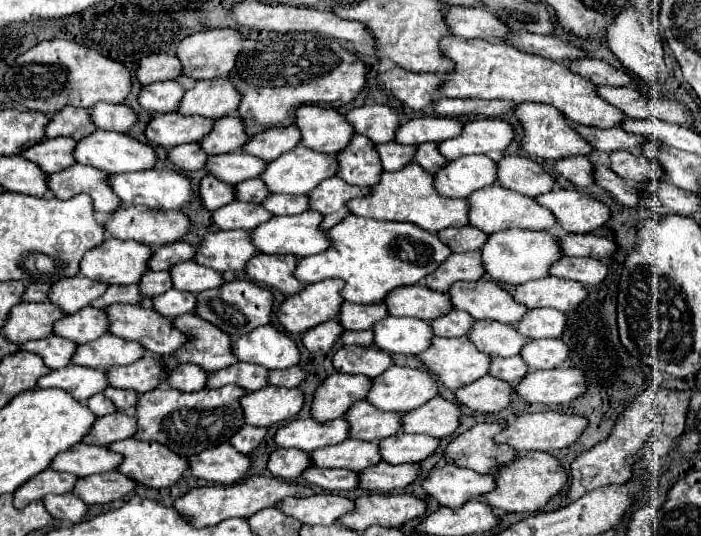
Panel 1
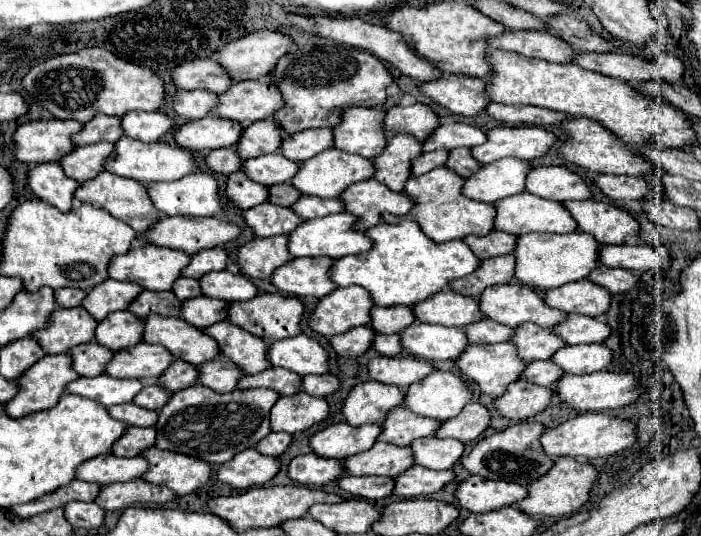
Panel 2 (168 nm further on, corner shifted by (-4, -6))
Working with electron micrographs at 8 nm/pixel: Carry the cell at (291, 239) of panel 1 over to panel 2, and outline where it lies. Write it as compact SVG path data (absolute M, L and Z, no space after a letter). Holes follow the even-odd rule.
M334 213L328 217L320 219L310 219L302 221L292 233L288 233L288 251L292 257L330 257L330 259L340 259L344 255L359 255L368 251L372 243L364 233L358 233L352 229L356 217L346 215L346 213ZM342 253L342 255L338 255Z

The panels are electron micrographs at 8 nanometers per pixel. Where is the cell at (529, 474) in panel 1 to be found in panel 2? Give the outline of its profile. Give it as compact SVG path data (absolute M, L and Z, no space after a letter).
M556 457L552 469L526 487L528 495L522 501L518 501L516 507L522 513L526 513L528 517L532 517L532 519L568 517L568 515L572 515L574 511L578 511L586 503L594 481L596 481L596 469L592 465L578 463L572 457Z

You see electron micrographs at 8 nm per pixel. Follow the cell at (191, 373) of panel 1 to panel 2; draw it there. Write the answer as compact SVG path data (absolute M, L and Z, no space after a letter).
M222 357L198 365L198 383L216 393L228 393L236 389L240 375L242 371L234 363L224 361Z

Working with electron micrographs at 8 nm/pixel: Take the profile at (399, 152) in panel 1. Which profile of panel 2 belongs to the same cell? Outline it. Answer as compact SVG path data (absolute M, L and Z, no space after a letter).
M430 151L430 153L424 153L424 155L418 155L414 161L412 161L412 169L410 169L410 175L418 177L430 169L436 169L440 165L444 165L444 159L448 157L448 151Z

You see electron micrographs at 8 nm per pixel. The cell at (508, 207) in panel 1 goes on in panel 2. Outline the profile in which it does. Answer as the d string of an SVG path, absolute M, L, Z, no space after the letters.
M518 193L494 203L496 219L494 229L522 235L522 233L572 233L576 221L564 211L558 201L544 201L532 193Z

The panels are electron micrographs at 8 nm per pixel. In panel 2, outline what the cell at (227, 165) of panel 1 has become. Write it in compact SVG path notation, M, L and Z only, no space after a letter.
M272 153L272 155L242 161L240 171L244 171L248 179L252 179L254 183L262 183L270 187L276 183L288 183L292 175L298 171L298 163L284 159L278 153Z

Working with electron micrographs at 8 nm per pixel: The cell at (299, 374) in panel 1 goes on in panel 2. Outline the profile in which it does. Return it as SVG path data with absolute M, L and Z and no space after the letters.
M304 375L302 377L302 391L308 395L324 397L328 393L334 393L338 389L338 377L336 375Z

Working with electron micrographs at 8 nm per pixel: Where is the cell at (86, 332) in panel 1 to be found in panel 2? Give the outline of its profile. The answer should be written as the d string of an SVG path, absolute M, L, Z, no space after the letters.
M116 311L98 323L94 339L98 345L112 351L136 345L142 341L142 319L128 311Z

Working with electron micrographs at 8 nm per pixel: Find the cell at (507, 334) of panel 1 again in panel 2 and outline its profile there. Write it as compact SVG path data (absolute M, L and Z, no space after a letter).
M522 323L520 327L516 327L510 343L516 347L518 357L524 361L550 359L560 347L566 345L560 337L552 335L550 329L538 327L534 323Z

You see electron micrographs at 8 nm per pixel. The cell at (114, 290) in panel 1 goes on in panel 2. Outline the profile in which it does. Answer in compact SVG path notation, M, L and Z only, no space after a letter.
M142 291L130 305L128 311L136 317L146 317L150 313L158 313L158 311L178 311L180 309L180 301L176 299L176 295L172 295L170 291L164 293L156 293L156 291Z

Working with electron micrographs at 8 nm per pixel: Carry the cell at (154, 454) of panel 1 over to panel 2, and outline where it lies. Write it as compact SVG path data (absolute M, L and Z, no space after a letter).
M156 447L144 449L140 455L150 463L150 469L142 475L142 479L154 485L166 485L176 495L196 491L212 477L212 465L188 455L162 451Z

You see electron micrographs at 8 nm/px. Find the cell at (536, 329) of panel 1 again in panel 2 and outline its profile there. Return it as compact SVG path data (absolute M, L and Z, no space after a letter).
M570 313L562 323L554 325L550 329L554 335L566 341L588 341L588 343L602 343L610 335L610 327L602 319L586 317L586 315L574 315Z

